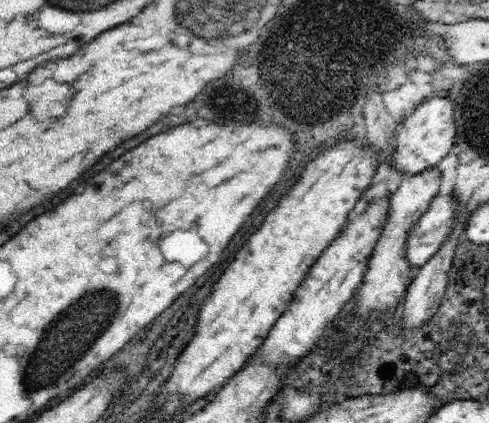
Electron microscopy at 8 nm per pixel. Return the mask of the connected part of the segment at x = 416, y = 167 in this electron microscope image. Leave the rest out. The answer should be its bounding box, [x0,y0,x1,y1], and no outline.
[390,97,456,176]

